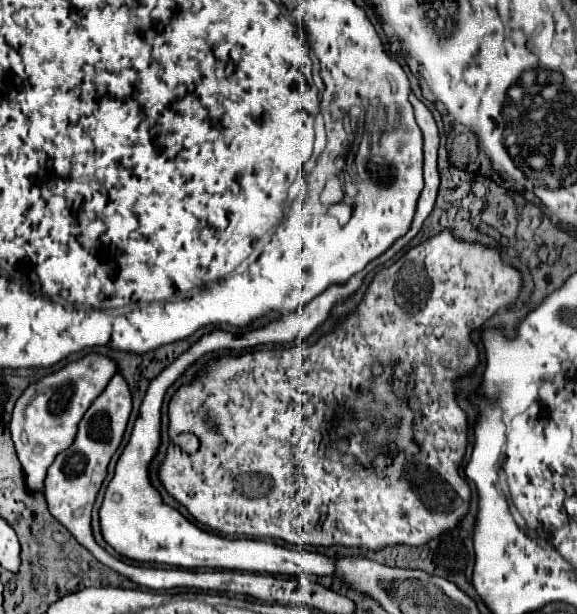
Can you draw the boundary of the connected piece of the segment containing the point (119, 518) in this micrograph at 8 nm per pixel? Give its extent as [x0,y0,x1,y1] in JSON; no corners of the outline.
[99,94,439,576]

